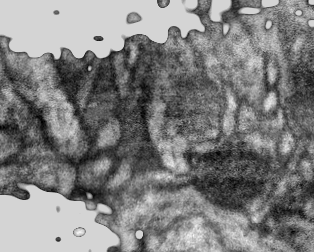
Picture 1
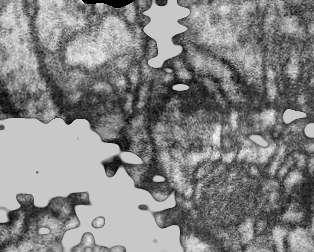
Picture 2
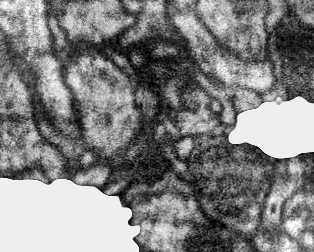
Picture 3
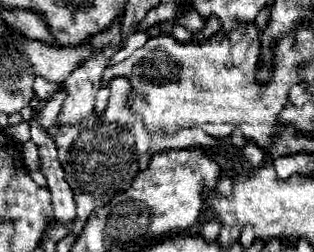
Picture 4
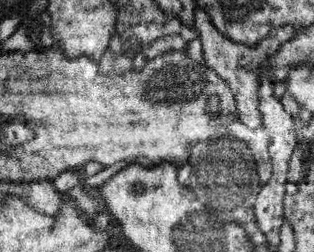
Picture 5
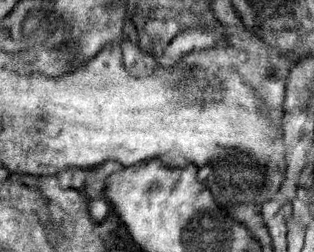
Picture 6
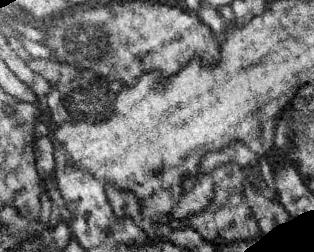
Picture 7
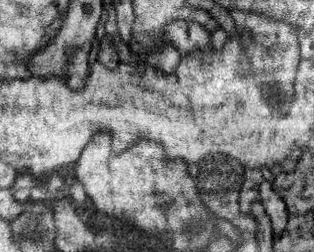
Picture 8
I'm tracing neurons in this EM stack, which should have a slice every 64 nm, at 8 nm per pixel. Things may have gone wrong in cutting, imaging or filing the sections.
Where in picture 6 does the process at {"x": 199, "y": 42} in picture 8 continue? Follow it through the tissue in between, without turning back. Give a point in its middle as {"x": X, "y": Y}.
{"x": 190, "y": 39}

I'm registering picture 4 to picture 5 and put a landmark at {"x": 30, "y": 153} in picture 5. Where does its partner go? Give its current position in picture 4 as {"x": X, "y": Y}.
{"x": 291, "y": 127}

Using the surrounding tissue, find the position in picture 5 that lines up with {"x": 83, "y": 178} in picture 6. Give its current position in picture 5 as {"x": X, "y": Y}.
{"x": 66, "y": 181}

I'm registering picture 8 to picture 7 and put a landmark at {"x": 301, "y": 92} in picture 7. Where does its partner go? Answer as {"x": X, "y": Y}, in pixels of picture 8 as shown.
{"x": 31, "y": 81}

